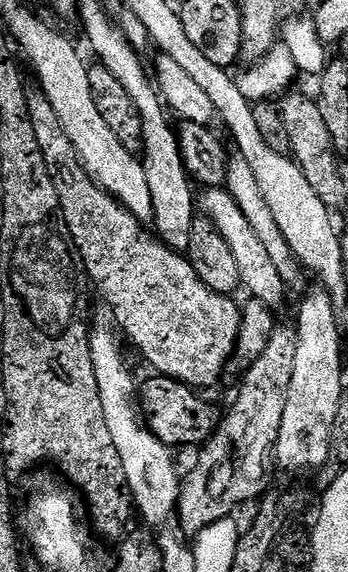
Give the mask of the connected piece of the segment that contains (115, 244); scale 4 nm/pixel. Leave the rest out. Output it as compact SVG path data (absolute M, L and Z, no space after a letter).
M36 88L29 93L28 107L30 120L34 124L34 136L38 136L38 148L42 148L46 168L50 168L54 188L58 188L66 228L70 228L70 236L82 256L91 285L100 289L105 304L112 309L119 333L136 345L137 352L156 369L153 371L157 375L185 382L193 388L214 385L224 365L228 361L231 363L236 353L241 303L236 303L235 297L219 294L202 284L198 272L181 251L173 250L168 243L157 240L151 233L148 235L144 231L145 223L135 218L120 201L107 194L90 177L80 163L74 144L70 144L70 136L66 136L58 120L58 112L54 112L43 90Z

